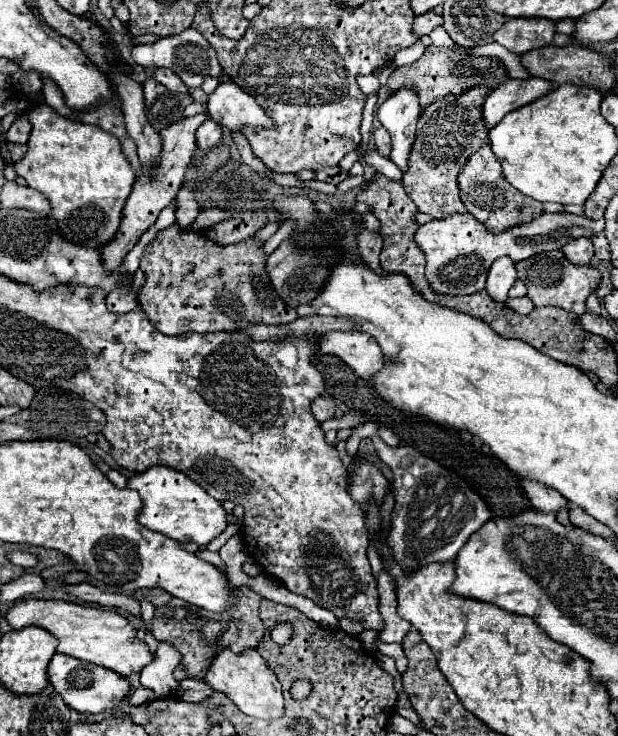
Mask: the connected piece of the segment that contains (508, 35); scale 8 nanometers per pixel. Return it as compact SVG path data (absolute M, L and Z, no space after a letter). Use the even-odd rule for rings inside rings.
M508 19L494 41L512 53L526 53L552 43L556 23L548 19Z

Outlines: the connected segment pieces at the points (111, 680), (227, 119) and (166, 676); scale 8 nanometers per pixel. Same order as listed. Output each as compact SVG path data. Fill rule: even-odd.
M56 653L48 665L48 681L56 689L56 693L64 699L68 707L78 713L102 713L116 707L128 693L130 681L118 677L118 673L110 669L102 669L98 665L90 665L86 661L78 661L68 655Z
M222 81L208 97L206 107L210 119L218 125L226 125L232 133L242 133L244 125L274 129L274 121L270 121L264 109L234 81Z
M160 641L156 649L156 659L150 665L146 665L146 669L142 669L140 673L142 687L150 689L158 699L176 695L178 683L174 681L172 673L180 661L182 661L180 651L172 643Z

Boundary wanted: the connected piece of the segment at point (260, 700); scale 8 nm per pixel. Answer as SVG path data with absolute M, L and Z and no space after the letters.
M224 647L216 657L210 661L204 679L212 689L226 693L242 713L258 717L258 719L280 719L284 715L284 697L280 681L262 661L256 649L244 649L242 653L234 653L230 647Z

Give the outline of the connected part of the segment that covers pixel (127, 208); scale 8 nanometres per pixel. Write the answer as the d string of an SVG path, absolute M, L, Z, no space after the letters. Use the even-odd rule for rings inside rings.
M200 113L200 115L194 115L194 117L184 117L182 121L170 125L168 129L164 129L160 135L162 135L162 141L164 141L164 147L162 147L162 167L158 167L154 171L154 175L140 175L138 177L138 183L134 183L132 187L132 193L124 205L124 213L122 213L122 225L120 225L120 231L118 231L118 237L106 245L106 249L102 249L102 257L106 257L106 269L114 271L126 257L126 253L138 243L140 235L156 221L158 213L170 205L170 201L176 197L182 181L184 181L184 173L188 169L188 165L192 163L194 155L196 155L196 129L208 119L206 113Z

